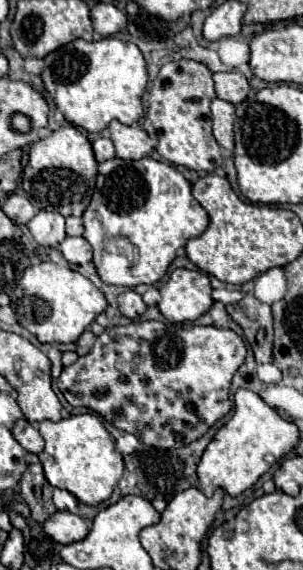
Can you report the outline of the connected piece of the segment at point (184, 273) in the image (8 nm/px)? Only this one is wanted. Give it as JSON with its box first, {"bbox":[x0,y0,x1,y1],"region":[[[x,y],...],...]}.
{"bbox":[157,269,213,323],"region":[[[175,269],[159,291],[161,301],[157,307],[171,323],[195,321],[213,305],[211,283],[203,271]]]}

